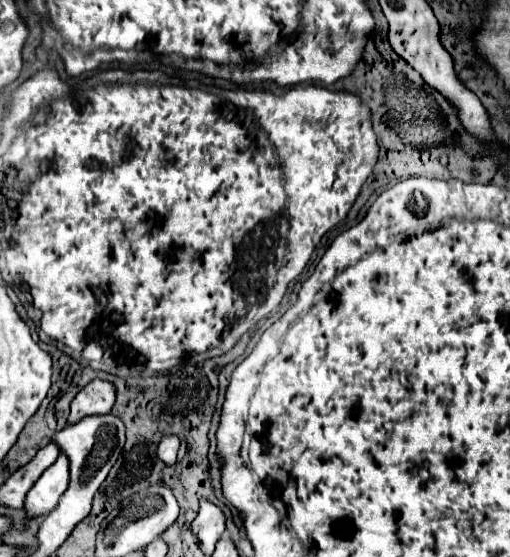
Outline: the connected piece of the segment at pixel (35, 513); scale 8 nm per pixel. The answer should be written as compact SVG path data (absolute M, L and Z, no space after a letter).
M59 457L51 467L43 471L37 483L29 489L25 497L27 519L49 515L57 507L57 501L65 493L65 489L67 489L67 459Z

